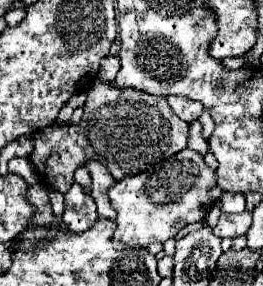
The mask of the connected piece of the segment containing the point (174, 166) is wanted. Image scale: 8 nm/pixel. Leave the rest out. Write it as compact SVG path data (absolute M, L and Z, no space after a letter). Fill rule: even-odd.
M186 147L180 153L176 153L174 157L170 157L166 161L166 167L164 169L152 169L152 171L144 171L144 173L130 175L130 177L124 177L124 179L116 181L106 191L112 207L118 213L118 217L116 217L116 231L114 231L112 241L122 241L122 243L132 245L132 247L136 247L136 245L138 247L148 247L150 243L164 243L166 239L174 237L186 225L198 223L198 221L204 221L206 219L208 211L216 203L210 197L210 189L214 185L216 185L216 171L212 167L208 167L204 163L204 157L198 151L190 149L190 147Z

